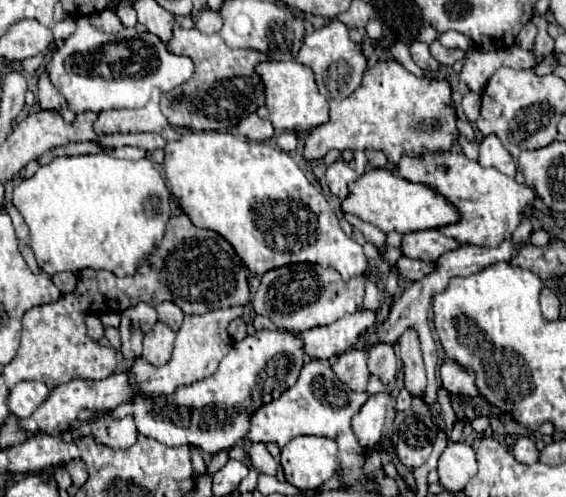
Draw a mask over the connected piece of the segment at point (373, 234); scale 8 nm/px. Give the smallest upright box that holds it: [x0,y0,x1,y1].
[344,214,386,246]

